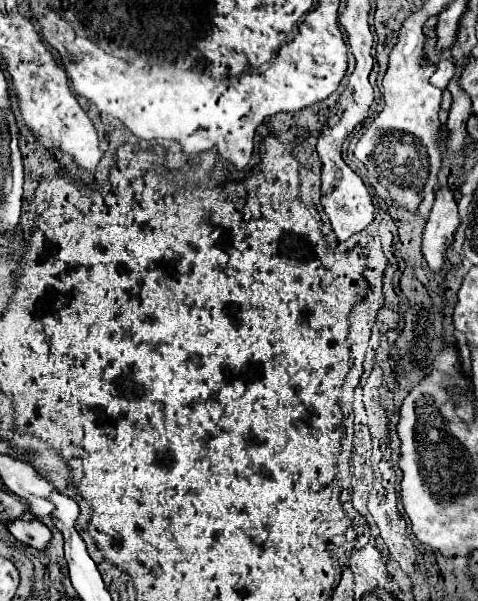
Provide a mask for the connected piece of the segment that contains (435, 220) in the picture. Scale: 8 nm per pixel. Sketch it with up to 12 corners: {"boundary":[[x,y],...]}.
{"boundary":[[445,186],[435,194],[423,230],[423,256],[433,272],[459,226],[457,202]]}

